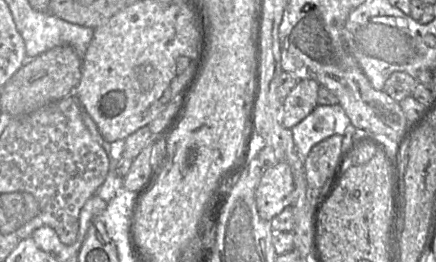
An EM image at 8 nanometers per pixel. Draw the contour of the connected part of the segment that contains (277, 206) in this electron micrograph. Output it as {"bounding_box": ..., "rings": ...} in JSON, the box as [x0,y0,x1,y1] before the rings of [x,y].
{"bounding_box":[255,162,294,221],"rings":[[[286,162],[265,170],[255,191],[259,216],[271,221],[292,204],[294,190],[291,168]]]}

